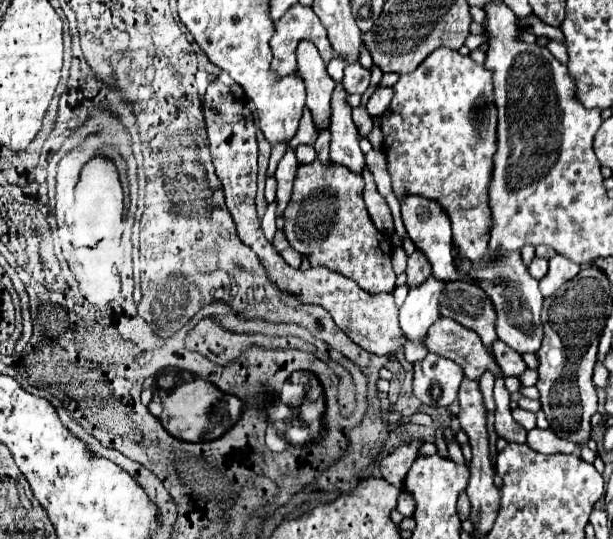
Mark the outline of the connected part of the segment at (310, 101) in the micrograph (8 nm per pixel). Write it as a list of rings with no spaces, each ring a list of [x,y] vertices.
[[[301,41],[297,45],[297,75],[305,81],[307,87],[307,107],[313,113],[313,121],[317,129],[329,127],[331,115],[331,93],[335,89],[335,81],[327,73],[325,61],[317,53],[317,47],[311,41]]]

